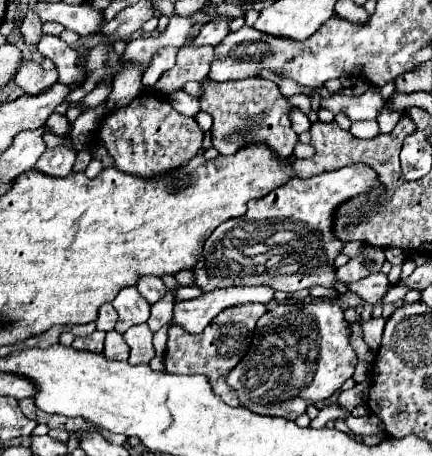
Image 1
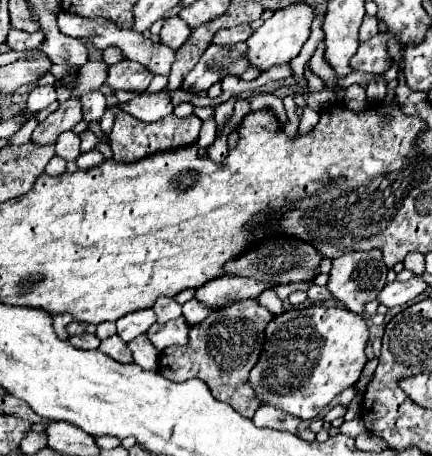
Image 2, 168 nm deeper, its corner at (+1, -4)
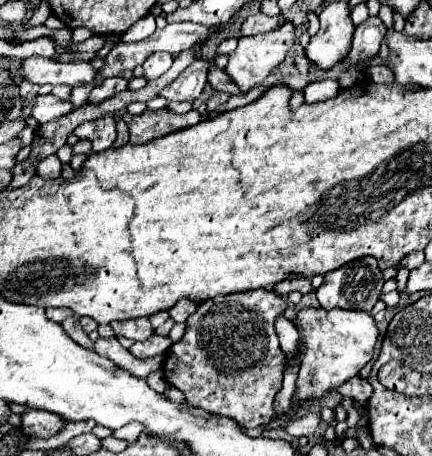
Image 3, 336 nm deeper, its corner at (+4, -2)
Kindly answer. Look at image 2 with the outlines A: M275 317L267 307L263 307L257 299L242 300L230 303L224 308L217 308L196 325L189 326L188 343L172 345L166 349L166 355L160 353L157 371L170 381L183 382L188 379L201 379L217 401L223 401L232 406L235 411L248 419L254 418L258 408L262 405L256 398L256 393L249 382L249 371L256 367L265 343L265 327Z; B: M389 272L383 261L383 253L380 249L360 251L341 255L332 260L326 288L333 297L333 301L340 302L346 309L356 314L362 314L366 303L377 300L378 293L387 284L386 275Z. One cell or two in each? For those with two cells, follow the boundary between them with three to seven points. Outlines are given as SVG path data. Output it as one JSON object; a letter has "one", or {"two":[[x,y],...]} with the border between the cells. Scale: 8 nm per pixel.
{"A":"one","B":"one"}

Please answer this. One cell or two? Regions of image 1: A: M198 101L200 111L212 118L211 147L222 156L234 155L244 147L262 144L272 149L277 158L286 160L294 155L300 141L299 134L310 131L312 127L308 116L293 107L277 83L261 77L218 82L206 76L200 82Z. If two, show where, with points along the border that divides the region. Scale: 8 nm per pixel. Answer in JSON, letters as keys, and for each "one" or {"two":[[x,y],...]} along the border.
{"A":{"two":[[296,108],[289,114],[289,120],[291,128],[298,135]]}}

